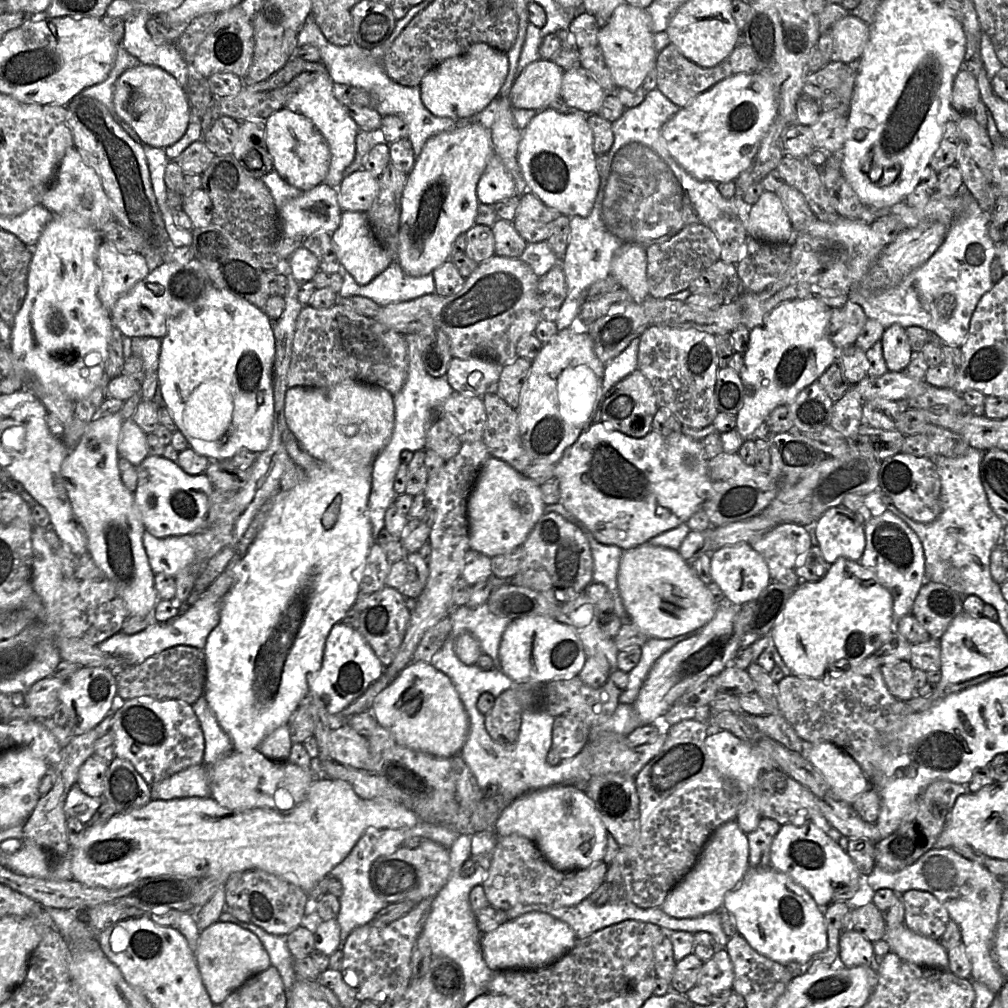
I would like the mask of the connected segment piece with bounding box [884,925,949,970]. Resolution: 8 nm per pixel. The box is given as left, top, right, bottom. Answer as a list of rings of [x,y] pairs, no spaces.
[[[905,925],[887,928],[884,939],[890,951],[905,961],[920,966],[948,970],[947,950],[942,947],[939,940],[919,935]]]

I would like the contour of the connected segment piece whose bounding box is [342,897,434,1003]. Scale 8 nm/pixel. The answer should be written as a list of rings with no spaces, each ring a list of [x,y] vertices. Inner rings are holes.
[[[434,897],[425,898],[401,918],[384,926],[372,922],[354,929],[342,945],[342,973],[354,991],[358,1003],[395,1002],[402,998],[412,982],[411,957],[414,944],[432,909]]]

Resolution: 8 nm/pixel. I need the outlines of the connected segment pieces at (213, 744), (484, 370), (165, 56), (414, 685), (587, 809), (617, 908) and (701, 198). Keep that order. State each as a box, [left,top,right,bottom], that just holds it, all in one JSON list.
[[192,697,233,767],[446,357,502,398],[121,12,189,91],[372,661,469,758],[496,785,608,871],[505,897,730,949],[555,88,751,331]]

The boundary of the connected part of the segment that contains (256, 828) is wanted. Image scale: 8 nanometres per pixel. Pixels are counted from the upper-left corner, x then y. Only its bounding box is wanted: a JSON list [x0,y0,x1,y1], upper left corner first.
[66,774,418,931]

